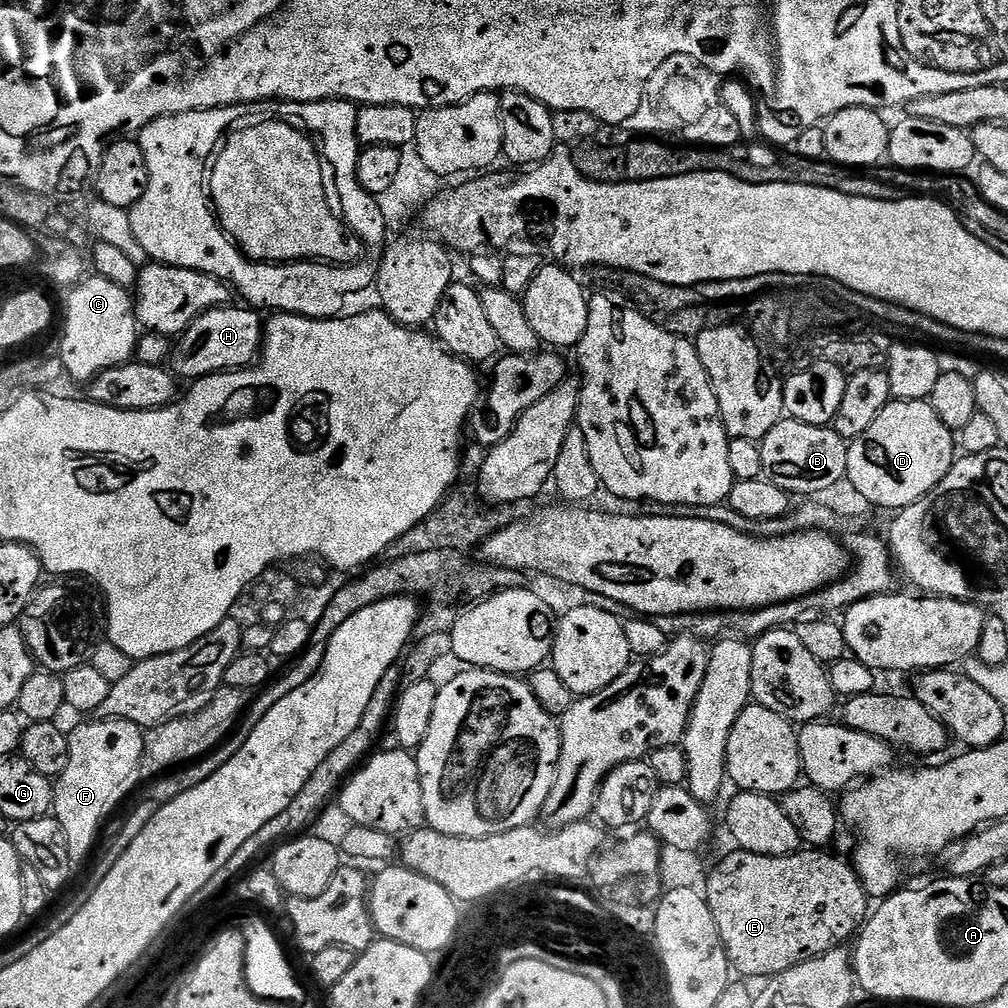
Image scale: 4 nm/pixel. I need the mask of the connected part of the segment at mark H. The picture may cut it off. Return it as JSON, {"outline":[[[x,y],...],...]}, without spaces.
{"outline":[[[225,306],[202,314],[193,324],[181,332],[170,352],[170,368],[177,377],[185,376],[188,382],[201,376],[212,376],[215,372],[234,372],[238,368],[249,367],[259,357],[260,345],[264,343],[265,321],[260,320],[261,313],[247,306]]]}

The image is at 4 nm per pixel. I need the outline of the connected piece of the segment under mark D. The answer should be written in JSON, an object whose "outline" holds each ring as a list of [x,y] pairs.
{"outline":[[[893,400],[874,418],[870,430],[848,445],[847,483],[854,489],[856,496],[861,496],[869,505],[877,504],[880,508],[899,510],[909,508],[916,500],[921,500],[930,490],[946,478],[946,474],[958,456],[958,444],[954,434],[944,425],[942,418],[934,414],[928,400]]]}

